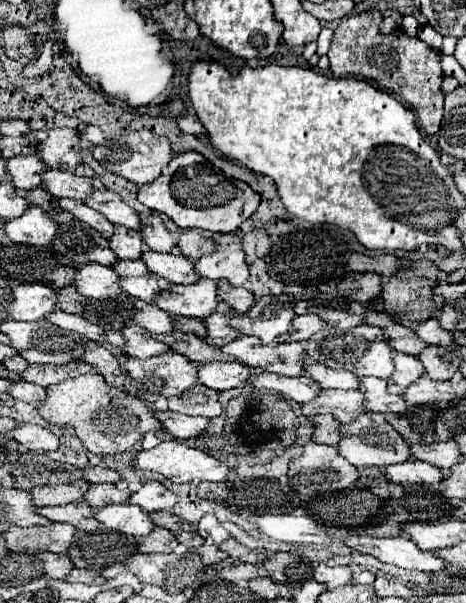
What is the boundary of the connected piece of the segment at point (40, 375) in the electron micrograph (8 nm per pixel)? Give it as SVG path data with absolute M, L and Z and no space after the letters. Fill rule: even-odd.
M69 361L67 365L27 365L19 375L29 383L49 387L53 383L67 381L69 377L77 377L81 373L93 373L93 371L95 369L91 365L85 365L81 361Z

